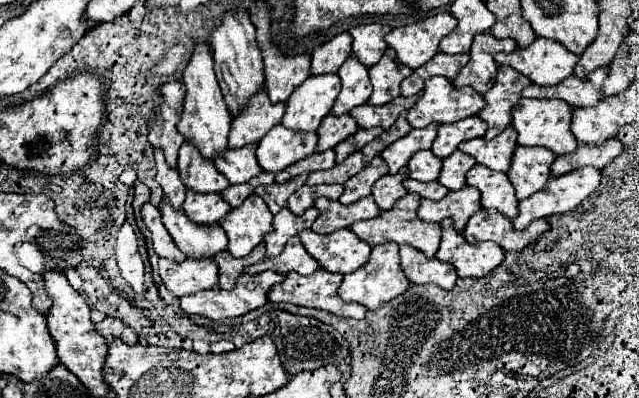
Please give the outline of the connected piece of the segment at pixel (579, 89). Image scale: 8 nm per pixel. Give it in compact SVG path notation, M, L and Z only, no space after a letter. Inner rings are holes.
M598 68L586 78L570 76L556 86L538 86L530 84L522 90L524 98L558 98L568 102L572 108L594 106L602 98L602 84L606 80L606 70Z

